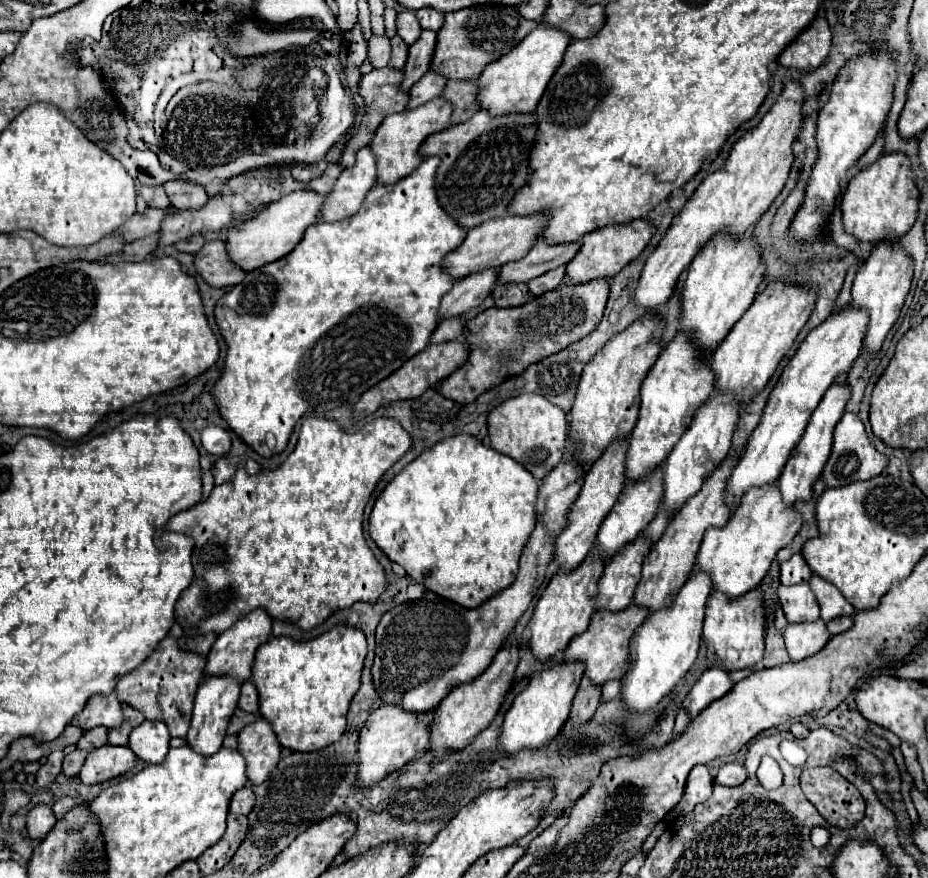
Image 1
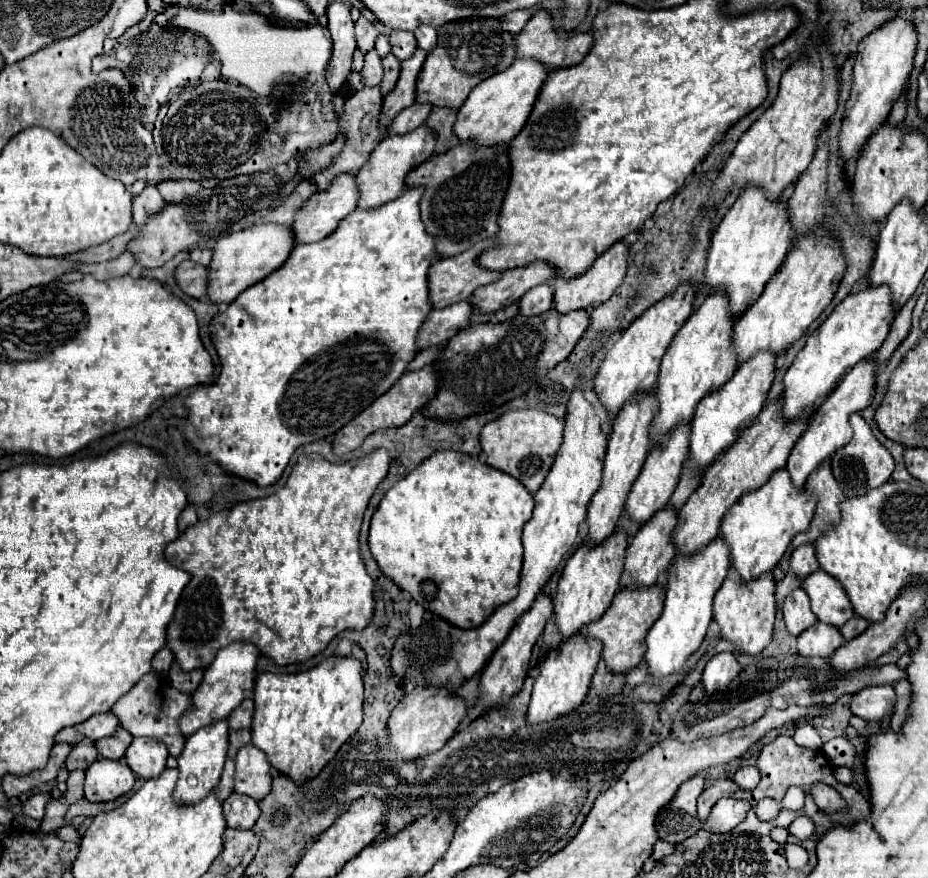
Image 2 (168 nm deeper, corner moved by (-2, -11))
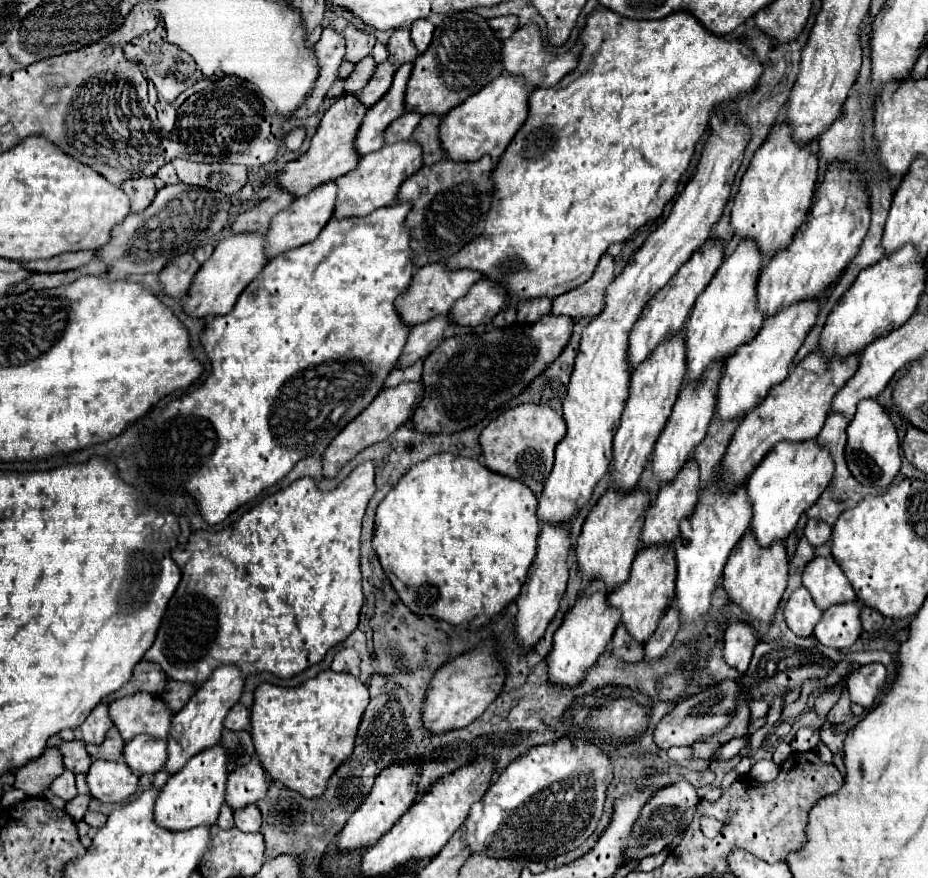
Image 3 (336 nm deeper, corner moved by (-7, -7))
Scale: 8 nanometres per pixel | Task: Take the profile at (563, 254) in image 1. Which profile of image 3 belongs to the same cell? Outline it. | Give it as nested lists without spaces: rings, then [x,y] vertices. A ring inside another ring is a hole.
[[[481,279],[467,291],[465,297],[461,297],[451,307],[451,311],[447,313],[447,319],[453,325],[477,327],[493,319],[505,307],[505,303],[507,303],[505,291]]]

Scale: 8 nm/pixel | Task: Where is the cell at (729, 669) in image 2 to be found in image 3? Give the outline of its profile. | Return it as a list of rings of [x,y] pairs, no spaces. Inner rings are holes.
[[[733,617],[733,621],[725,631],[725,649],[723,649],[725,661],[737,671],[745,673],[757,643],[759,643],[757,631],[749,623]]]

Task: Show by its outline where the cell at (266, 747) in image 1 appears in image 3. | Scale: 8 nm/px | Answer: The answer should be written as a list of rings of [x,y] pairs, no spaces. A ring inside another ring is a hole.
[[[253,759],[249,765],[229,773],[227,789],[225,789],[225,803],[233,811],[247,807],[251,803],[257,803],[261,797],[265,797],[267,785],[269,785],[267,773],[259,765],[259,761]]]

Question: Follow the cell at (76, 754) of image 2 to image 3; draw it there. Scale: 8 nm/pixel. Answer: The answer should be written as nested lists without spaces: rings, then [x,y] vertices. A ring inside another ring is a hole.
[[[69,741],[69,743],[61,743],[59,751],[63,755],[63,765],[65,769],[77,773],[87,773],[91,767],[91,757],[85,751],[85,743],[83,741]]]

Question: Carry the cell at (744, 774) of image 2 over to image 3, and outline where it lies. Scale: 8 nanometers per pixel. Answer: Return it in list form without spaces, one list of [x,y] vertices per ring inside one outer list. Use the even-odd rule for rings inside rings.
[[[763,759],[763,761],[757,761],[751,771],[749,771],[749,777],[759,781],[759,783],[767,783],[767,781],[773,781],[775,777],[779,775],[779,765],[771,759]]]

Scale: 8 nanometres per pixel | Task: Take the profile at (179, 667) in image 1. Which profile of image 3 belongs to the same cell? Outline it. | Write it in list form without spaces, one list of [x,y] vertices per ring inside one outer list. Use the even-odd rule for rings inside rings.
[[[135,693],[131,697],[113,701],[109,705],[109,717],[125,741],[141,733],[165,739],[173,713],[159,697],[149,693]]]

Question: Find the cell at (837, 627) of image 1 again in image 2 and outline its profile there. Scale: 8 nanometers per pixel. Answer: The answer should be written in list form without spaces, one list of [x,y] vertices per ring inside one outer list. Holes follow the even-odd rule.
[[[852,617],[852,621],[848,621],[844,627],[840,627],[840,633],[844,637],[844,641],[850,641],[854,637],[858,637],[870,623],[866,619],[860,619],[860,617]]]

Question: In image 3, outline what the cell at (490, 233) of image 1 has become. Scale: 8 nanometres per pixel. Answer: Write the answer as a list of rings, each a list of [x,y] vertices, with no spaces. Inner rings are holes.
[[[433,263],[433,265],[425,265],[421,269],[415,271],[413,275],[413,281],[409,283],[409,289],[405,293],[401,293],[397,297],[397,313],[401,313],[401,321],[405,321],[405,325],[413,327],[413,325],[419,325],[419,323],[425,323],[433,317],[439,317],[439,315],[445,315],[451,305],[469,291],[469,287],[479,281],[481,275],[477,271],[467,271],[467,269],[461,269],[461,271],[449,271],[445,265],[441,263]]]

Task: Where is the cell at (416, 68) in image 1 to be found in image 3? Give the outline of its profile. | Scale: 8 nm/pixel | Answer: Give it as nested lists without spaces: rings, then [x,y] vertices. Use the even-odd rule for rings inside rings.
[[[411,63],[401,65],[401,69],[397,69],[393,83],[389,87],[389,91],[385,93],[383,99],[379,99],[365,115],[353,149],[359,157],[365,157],[373,151],[379,151],[383,147],[383,133],[385,127],[389,127],[391,121],[395,121],[397,117],[401,117],[405,113],[405,85],[409,81],[411,75]]]

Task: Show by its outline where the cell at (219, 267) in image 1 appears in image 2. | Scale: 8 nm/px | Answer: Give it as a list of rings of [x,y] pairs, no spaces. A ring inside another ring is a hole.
[[[184,261],[176,269],[176,281],[180,289],[188,293],[190,297],[200,299],[200,301],[208,297],[208,269],[206,267],[192,261]]]

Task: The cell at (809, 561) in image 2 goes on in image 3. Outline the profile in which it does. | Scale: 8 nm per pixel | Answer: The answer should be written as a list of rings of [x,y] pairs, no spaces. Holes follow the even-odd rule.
[[[809,519],[805,525],[805,537],[809,539],[811,545],[821,547],[823,543],[827,543],[831,539],[831,525],[827,525],[825,521]]]

